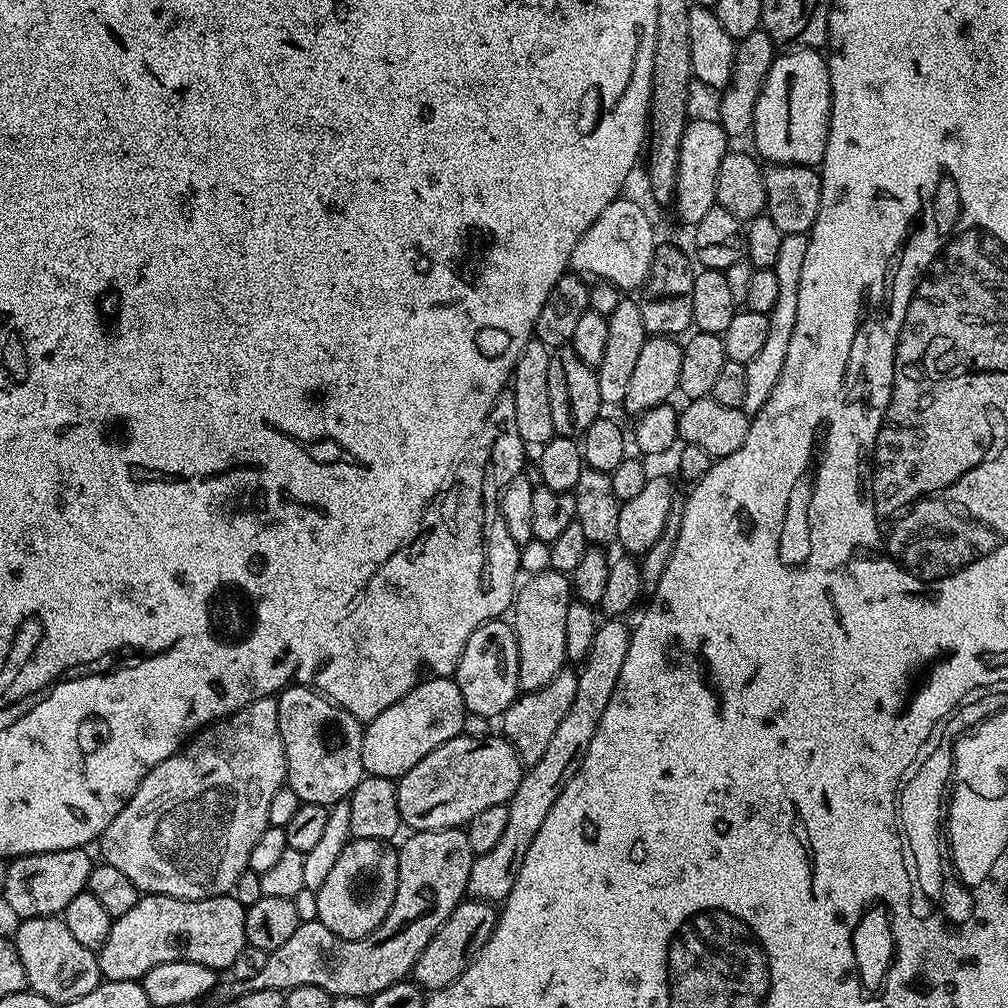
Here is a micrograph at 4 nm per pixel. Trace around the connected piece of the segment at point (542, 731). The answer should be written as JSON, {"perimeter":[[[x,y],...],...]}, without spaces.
{"perimeter":[[[561,670],[549,684],[538,690],[517,695],[514,703],[503,714],[503,735],[512,743],[514,750],[519,754],[521,765],[531,766],[542,758],[550,740],[557,733],[558,726],[561,725],[570,706],[573,705],[575,694],[578,691],[579,678],[575,671],[568,671]]]}

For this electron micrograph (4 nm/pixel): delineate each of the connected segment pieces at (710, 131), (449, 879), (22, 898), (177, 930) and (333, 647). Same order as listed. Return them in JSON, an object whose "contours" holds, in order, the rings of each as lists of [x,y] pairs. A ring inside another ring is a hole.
{"contours":[[[[689,119],[682,134],[681,154],[678,156],[677,186],[674,209],[681,218],[694,226],[706,215],[706,210],[717,207],[716,187],[718,186],[718,166],[722,166],[722,158],[730,151],[730,138],[720,125],[719,119]]],[[[463,827],[439,828],[429,832],[413,831],[411,835],[404,845],[399,845],[398,890],[394,894],[390,914],[386,914],[379,927],[360,940],[350,940],[334,934],[317,920],[301,921],[298,930],[290,936],[289,942],[268,956],[265,969],[255,979],[261,988],[285,991],[300,985],[314,985],[322,987],[322,990],[326,990],[334,998],[363,999],[388,989],[390,985],[405,979],[413,971],[421,952],[439,929],[436,920],[450,918],[453,910],[465,899],[474,853],[468,841],[467,831]]],[[[71,848],[70,850],[58,850],[57,852],[35,852],[29,856],[17,856],[8,864],[6,886],[2,890],[2,896],[8,903],[10,911],[16,918],[27,918],[29,916],[60,916],[66,906],[79,892],[85,891],[90,878],[93,857],[87,856],[84,848]]],[[[225,894],[206,898],[205,900],[179,900],[173,896],[141,895],[134,910],[115,917],[112,929],[106,942],[98,949],[100,975],[104,980],[139,981],[154,966],[162,966],[162,962],[178,962],[189,960],[202,966],[210,966],[217,970],[231,969],[234,958],[244,949],[244,909],[235,895]]],[[[505,390],[500,393],[499,400],[490,410],[490,414],[486,418],[486,422],[476,437],[473,438],[471,444],[468,445],[462,459],[457,463],[454,469],[454,475],[451,477],[450,483],[441,491],[440,495],[428,505],[427,512],[424,513],[424,522],[419,532],[408,541],[404,547],[399,548],[394,554],[390,554],[390,558],[386,558],[383,566],[375,572],[370,578],[370,582],[364,588],[364,591],[358,603],[349,611],[347,616],[336,624],[335,630],[331,636],[327,637],[322,644],[322,653],[324,652],[324,661],[316,668],[311,683],[317,692],[327,696],[329,700],[333,700],[342,710],[346,710],[354,717],[355,720],[367,722],[378,718],[378,714],[382,714],[382,710],[386,710],[390,706],[394,706],[394,702],[398,702],[405,696],[412,687],[414,687],[421,679],[422,673],[420,668],[429,668],[431,675],[436,678],[448,678],[453,675],[458,666],[458,662],[462,658],[462,650],[466,650],[466,642],[470,642],[470,634],[474,634],[474,630],[478,630],[478,626],[482,626],[487,620],[494,620],[505,615],[504,611],[511,609],[514,604],[514,597],[518,591],[518,579],[516,575],[521,575],[520,566],[520,550],[521,545],[514,542],[514,538],[510,538],[510,530],[506,530],[506,522],[502,522],[502,514],[500,513],[500,495],[504,487],[514,479],[521,475],[526,463],[524,457],[526,445],[523,438],[518,434],[518,418],[514,418],[514,402],[512,401],[511,391]]]]}

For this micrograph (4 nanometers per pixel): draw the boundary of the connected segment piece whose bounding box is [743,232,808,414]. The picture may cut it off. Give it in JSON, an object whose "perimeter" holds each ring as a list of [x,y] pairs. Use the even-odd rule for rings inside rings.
{"perimeter":[[[803,232],[785,234],[782,247],[778,250],[776,273],[778,274],[778,302],[774,302],[774,310],[768,313],[770,330],[762,350],[744,366],[746,370],[746,402],[744,411],[755,414],[770,398],[774,386],[778,386],[778,374],[782,374],[782,365],[786,363],[786,350],[790,350],[790,337],[794,335],[794,326],[798,322],[798,285],[802,283],[802,265],[806,259],[808,237]]]}

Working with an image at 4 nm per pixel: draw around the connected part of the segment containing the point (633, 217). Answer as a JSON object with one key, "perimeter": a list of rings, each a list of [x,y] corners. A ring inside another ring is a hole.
{"perimeter":[[[621,198],[610,202],[610,206],[606,206],[606,210],[598,214],[590,230],[586,230],[582,238],[578,238],[578,246],[574,246],[570,254],[571,271],[585,277],[596,276],[592,278],[613,284],[615,288],[621,290],[639,289],[648,279],[648,271],[652,266],[658,243],[646,208],[643,203],[633,198]]]}

